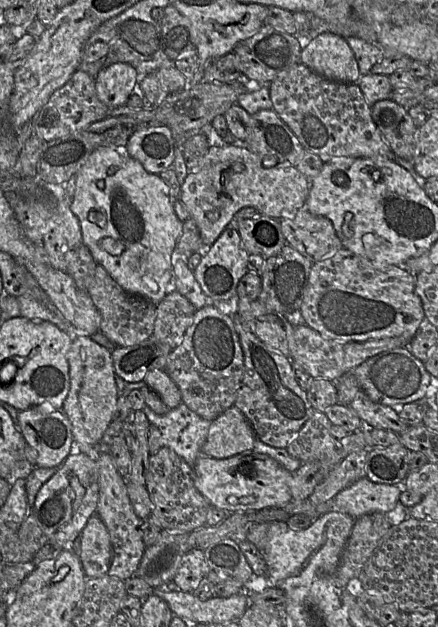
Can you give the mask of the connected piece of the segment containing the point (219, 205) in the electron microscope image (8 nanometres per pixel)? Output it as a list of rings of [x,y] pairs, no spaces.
[[[245,144],[211,145],[196,170],[190,170],[181,185],[180,200],[186,205],[197,223],[206,247],[210,247],[227,226],[234,221],[235,214],[244,207],[254,207],[261,215],[281,219],[305,209],[310,181],[296,166],[265,167],[262,158],[252,152]]]

